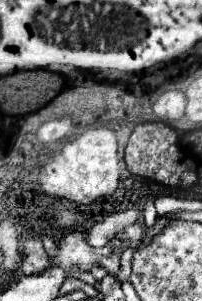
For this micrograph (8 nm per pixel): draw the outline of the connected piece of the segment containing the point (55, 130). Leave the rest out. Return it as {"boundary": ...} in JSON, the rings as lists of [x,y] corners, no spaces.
{"boundary":[[[69,116],[49,120],[49,122],[45,122],[45,124],[37,130],[37,138],[39,138],[39,142],[43,142],[43,144],[57,142],[57,140],[61,140],[61,138],[65,138],[65,136],[69,134],[71,126],[73,126],[73,120],[71,120]]]}

